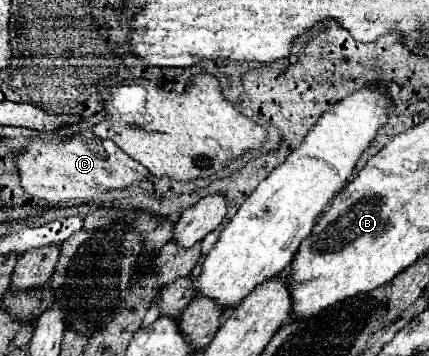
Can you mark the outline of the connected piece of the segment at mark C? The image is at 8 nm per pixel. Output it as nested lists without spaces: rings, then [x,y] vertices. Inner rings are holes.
[[[52,134],[52,138],[32,140],[30,148],[16,156],[16,166],[20,170],[24,190],[46,200],[50,206],[84,206],[92,204],[104,192],[150,182],[148,170],[124,154],[114,142],[100,138],[90,140],[86,136],[62,140]]]

